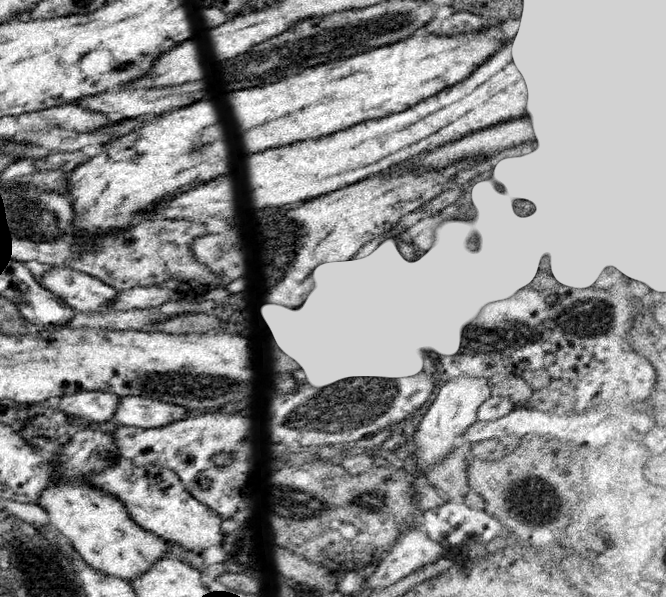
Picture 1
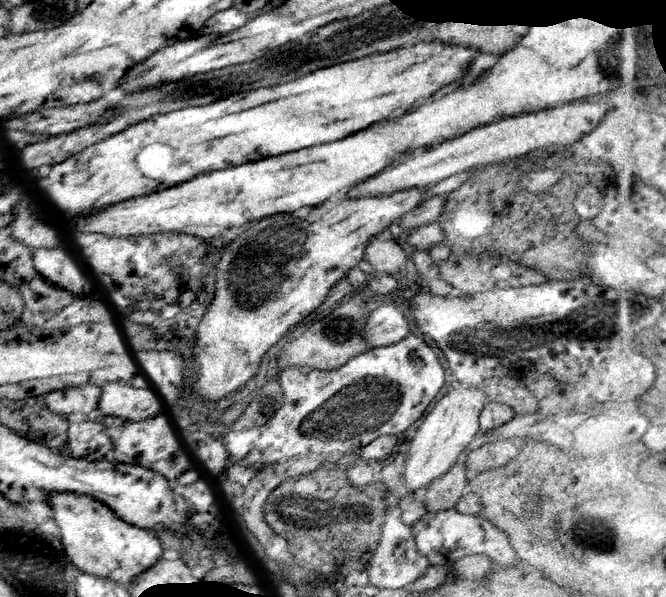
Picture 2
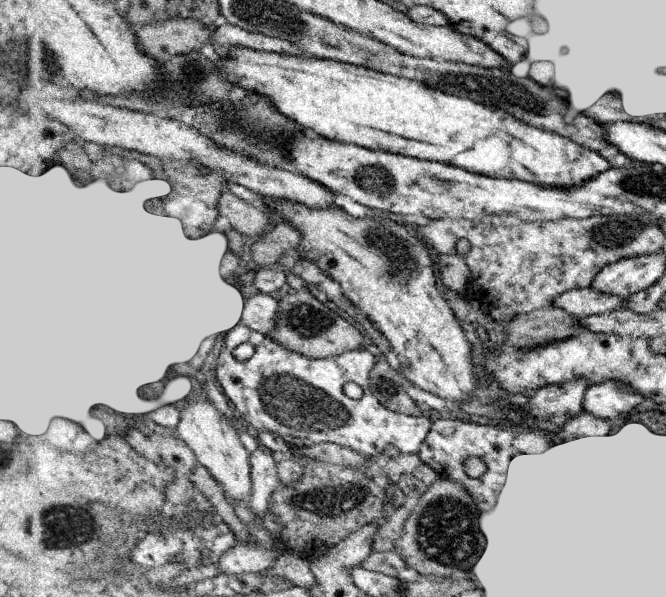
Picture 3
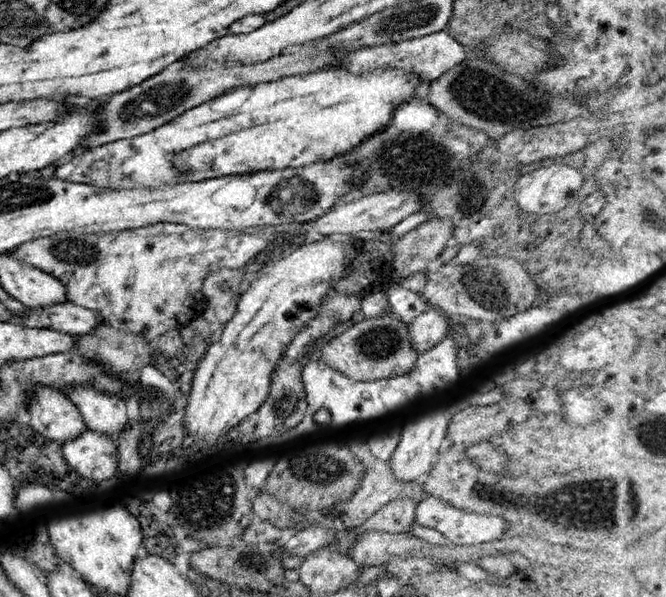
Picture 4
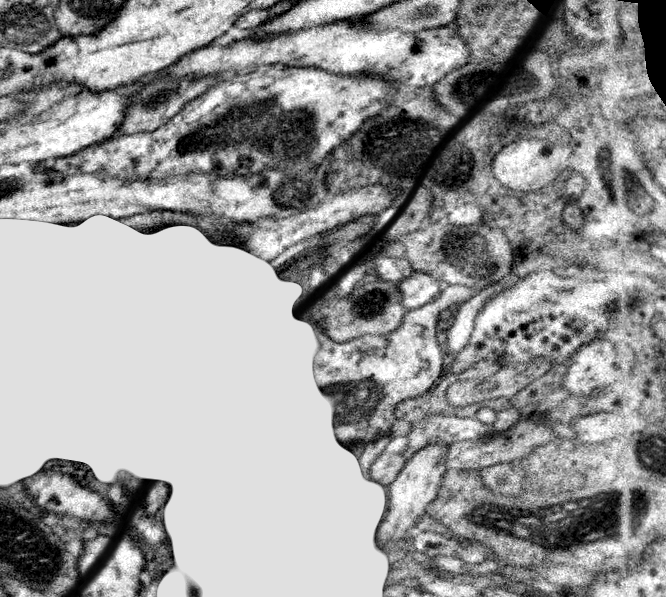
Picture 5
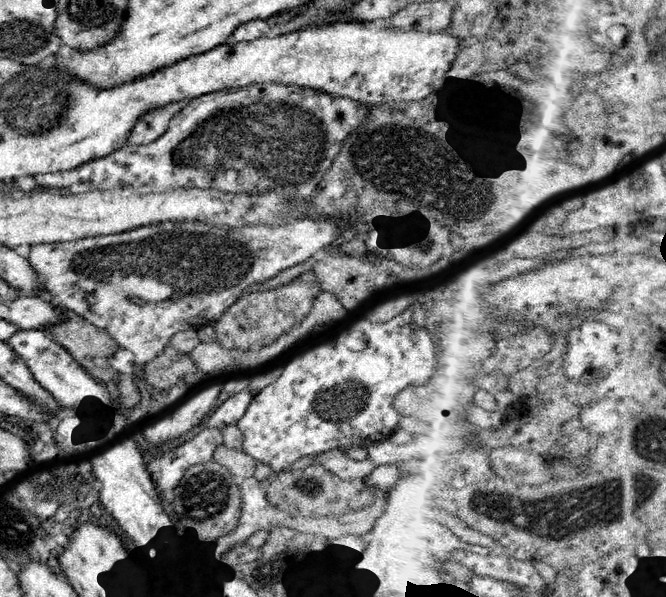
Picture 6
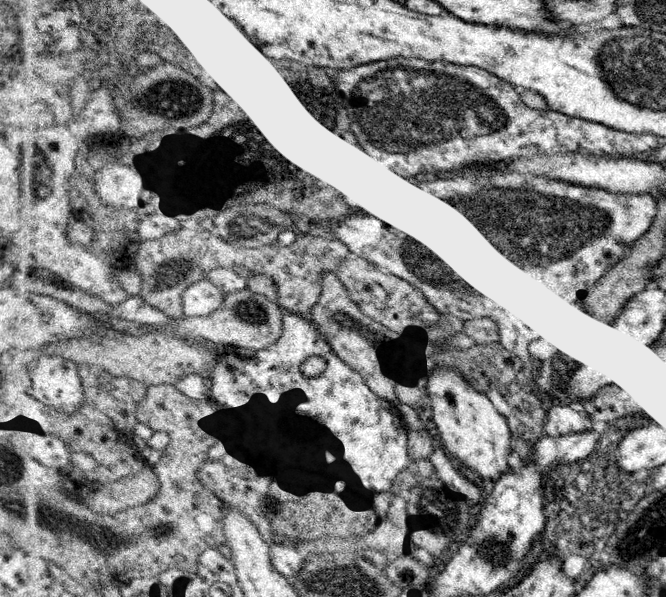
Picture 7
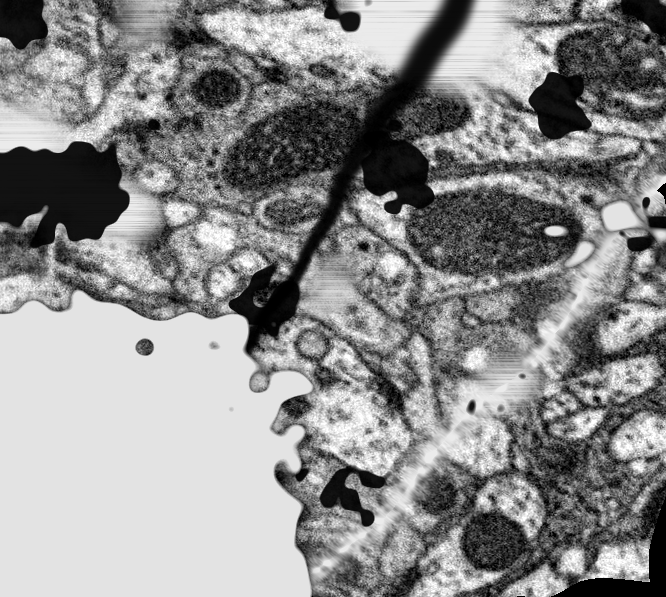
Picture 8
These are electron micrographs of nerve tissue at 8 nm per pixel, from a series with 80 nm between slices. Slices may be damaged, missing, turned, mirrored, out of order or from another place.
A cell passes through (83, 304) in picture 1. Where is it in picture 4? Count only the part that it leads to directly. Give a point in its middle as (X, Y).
(32, 288)

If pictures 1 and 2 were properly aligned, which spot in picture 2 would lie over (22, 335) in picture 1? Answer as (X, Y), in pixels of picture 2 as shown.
(23, 330)

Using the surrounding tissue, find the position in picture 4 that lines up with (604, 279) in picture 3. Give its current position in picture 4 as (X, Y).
(68, 297)

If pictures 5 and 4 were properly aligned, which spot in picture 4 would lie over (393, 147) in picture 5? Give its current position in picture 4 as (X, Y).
(391, 157)

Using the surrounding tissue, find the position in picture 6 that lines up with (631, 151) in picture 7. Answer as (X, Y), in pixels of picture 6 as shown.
(56, 189)

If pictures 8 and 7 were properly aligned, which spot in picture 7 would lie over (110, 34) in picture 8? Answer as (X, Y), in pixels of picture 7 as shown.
(86, 40)

